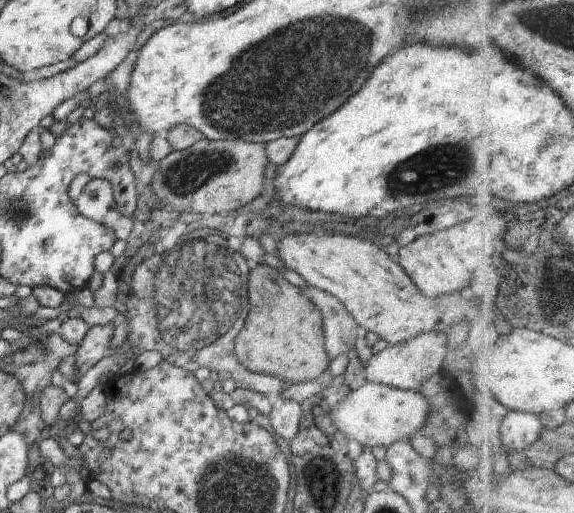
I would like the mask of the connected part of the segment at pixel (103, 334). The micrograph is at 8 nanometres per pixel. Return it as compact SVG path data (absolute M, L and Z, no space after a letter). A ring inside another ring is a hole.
M94 325L89 327L86 336L77 346L76 368L84 375L90 368L94 368L102 358L108 355L112 344L112 325Z

